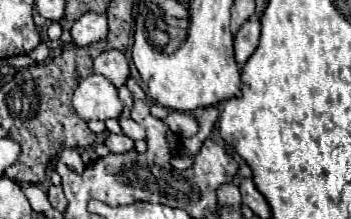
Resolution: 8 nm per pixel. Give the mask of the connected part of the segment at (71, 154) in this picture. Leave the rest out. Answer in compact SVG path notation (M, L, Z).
M63 149L61 153L59 153L59 161L63 161L71 171L75 171L75 173L83 173L83 169L85 169L85 163L81 161L81 155L79 155L79 151L77 149Z

